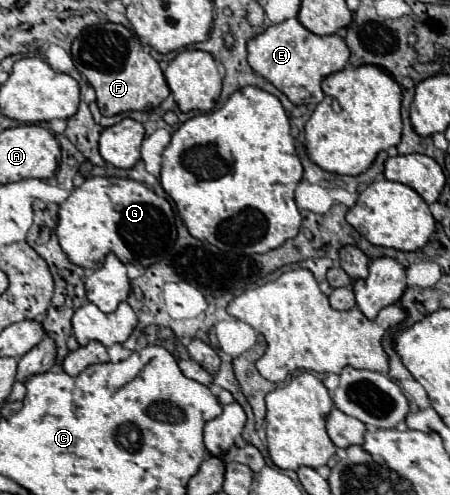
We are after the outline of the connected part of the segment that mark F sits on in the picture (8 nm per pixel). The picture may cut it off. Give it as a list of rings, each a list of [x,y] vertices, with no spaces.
[[[103,23],[85,29],[71,47],[75,69],[87,77],[97,93],[97,105],[111,117],[125,111],[151,111],[169,95],[169,85],[159,63],[143,51],[139,37],[123,25]]]

